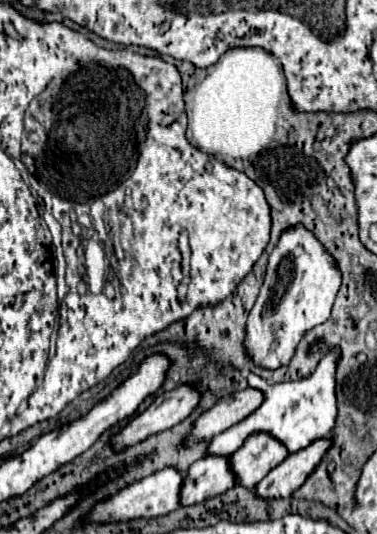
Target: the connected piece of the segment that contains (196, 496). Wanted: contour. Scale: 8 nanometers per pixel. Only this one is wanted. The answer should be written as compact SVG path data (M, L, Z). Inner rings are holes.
M202 457L190 465L186 471L180 505L196 505L216 495L222 495L226 489L234 487L234 473L230 473L228 457Z

